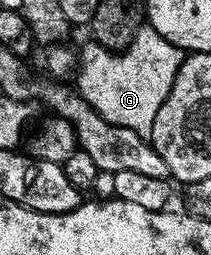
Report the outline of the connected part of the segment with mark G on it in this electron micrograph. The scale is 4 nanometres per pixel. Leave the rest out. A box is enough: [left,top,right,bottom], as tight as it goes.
[75,27,185,137]

